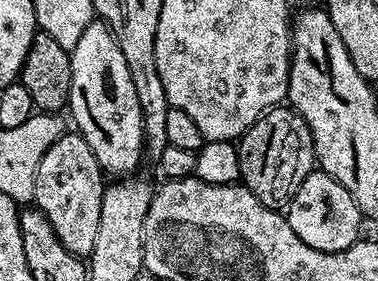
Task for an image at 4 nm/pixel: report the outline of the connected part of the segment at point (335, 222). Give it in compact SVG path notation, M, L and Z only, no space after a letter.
M312 171L297 187L291 204L286 206L285 216L289 227L297 231L297 239L309 243L317 251L326 253L344 253L345 250L360 240L359 221L361 214L353 195L333 179L333 175L322 171Z

